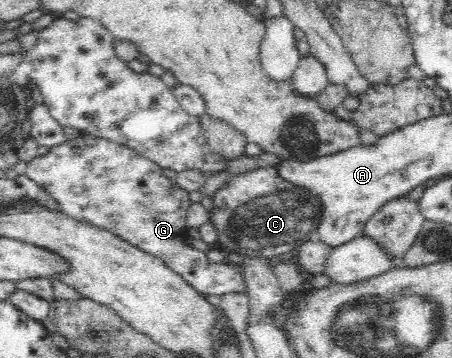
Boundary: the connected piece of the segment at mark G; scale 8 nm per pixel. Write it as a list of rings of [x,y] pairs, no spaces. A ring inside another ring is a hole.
[[[81,132],[79,137],[66,138],[64,143],[51,147],[45,155],[34,157],[27,165],[26,175],[60,204],[62,214],[108,230],[134,247],[161,259],[198,293],[223,296],[227,293],[246,292],[244,274],[236,265],[224,262],[214,264],[206,256],[206,252],[184,244],[188,237],[185,219],[191,205],[188,192],[166,178],[162,169],[156,163],[150,162],[150,159],[109,139]]]

